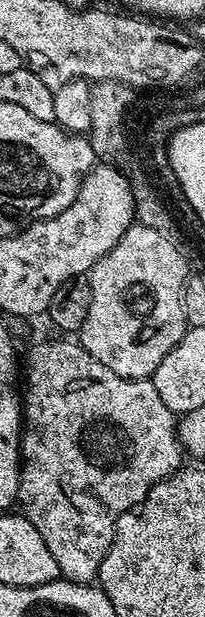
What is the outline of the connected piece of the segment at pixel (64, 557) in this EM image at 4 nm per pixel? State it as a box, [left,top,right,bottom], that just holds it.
[17,339,184,585]

